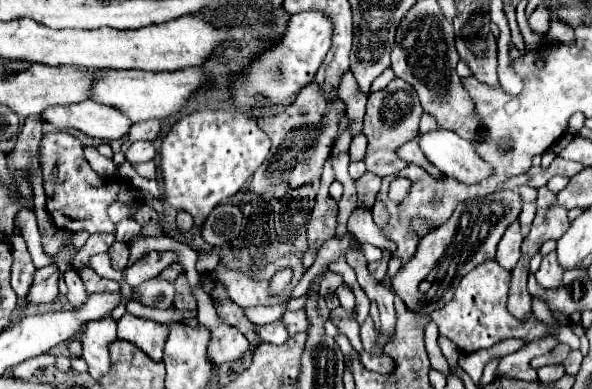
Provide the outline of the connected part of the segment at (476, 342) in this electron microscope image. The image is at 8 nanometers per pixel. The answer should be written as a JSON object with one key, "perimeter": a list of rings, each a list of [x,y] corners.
{"perimeter":[[[496,259],[480,263],[460,281],[452,301],[430,315],[432,321],[438,325],[440,335],[448,337],[460,351],[488,349],[494,343],[508,337],[524,337],[528,341],[546,337],[546,327],[538,323],[534,315],[528,317],[526,321],[520,321],[508,313],[506,309],[508,285],[510,285],[510,271],[504,269]]]}

